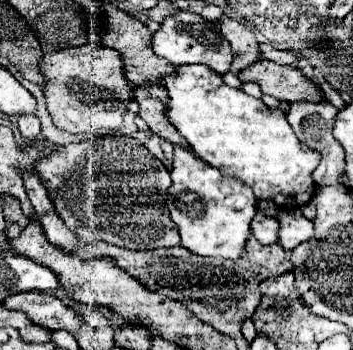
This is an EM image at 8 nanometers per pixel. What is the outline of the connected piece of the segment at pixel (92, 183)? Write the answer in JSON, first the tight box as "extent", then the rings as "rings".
{"extent":[22,137,180,251],"rings":[[[88,137],[52,151],[34,167],[44,185],[28,171],[22,171],[22,179],[36,221],[42,225],[50,243],[72,251],[80,241],[106,241],[124,249],[156,249],[180,243],[180,235],[176,233],[166,209],[170,173],[160,159],[132,137]]]}

